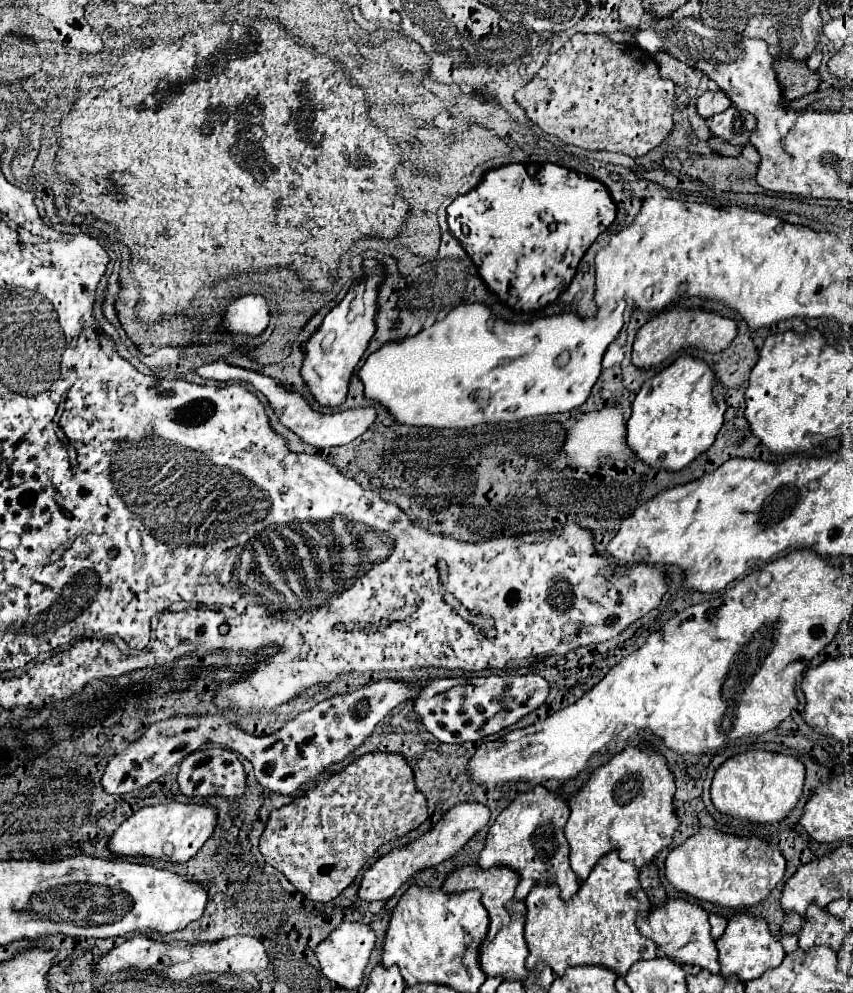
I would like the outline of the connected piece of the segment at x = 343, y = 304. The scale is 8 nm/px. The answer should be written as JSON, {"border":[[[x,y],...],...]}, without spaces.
{"border":[[[353,292],[347,294],[323,320],[323,324],[315,330],[315,334],[305,342],[305,356],[303,356],[303,366],[301,366],[301,378],[307,382],[307,388],[311,390],[313,398],[327,408],[337,408],[343,404],[349,388],[349,378],[361,360],[373,332],[375,332],[375,300],[373,292],[367,294],[367,310],[357,316],[355,320],[347,320],[349,312],[349,302],[351,302]]]}

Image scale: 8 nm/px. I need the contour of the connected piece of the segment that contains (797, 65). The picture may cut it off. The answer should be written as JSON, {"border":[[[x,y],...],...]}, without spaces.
{"border":[[[777,60],[773,64],[777,82],[783,88],[783,102],[791,102],[805,94],[811,94],[819,86],[819,74],[811,72],[805,62]]]}

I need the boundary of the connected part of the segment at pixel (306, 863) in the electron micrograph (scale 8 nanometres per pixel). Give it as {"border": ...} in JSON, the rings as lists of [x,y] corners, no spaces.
{"border":[[[371,752],[329,780],[269,814],[259,842],[267,862],[315,902],[337,898],[387,842],[405,836],[427,820],[425,796],[415,788],[413,770],[401,754]]]}

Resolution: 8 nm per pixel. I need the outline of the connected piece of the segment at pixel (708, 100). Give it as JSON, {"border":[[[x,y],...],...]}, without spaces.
{"border":[[[721,90],[719,92],[705,92],[705,94],[701,94],[697,98],[695,106],[697,106],[699,116],[703,116],[707,120],[707,118],[711,118],[711,116],[727,110],[731,106],[731,100]]]}

